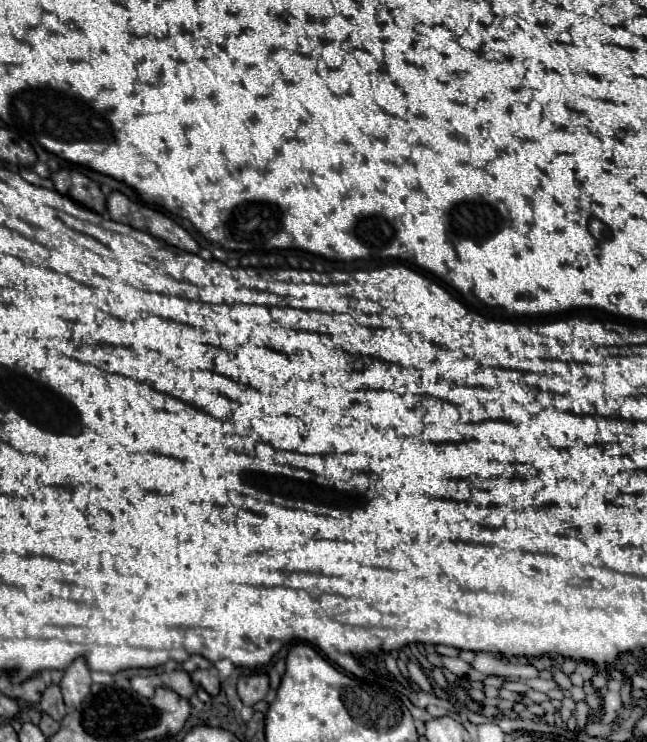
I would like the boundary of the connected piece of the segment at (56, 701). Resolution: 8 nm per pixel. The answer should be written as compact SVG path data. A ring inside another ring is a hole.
M49 685L45 689L45 695L41 697L41 703L39 703L41 711L47 713L51 719L55 721L61 721L65 717L65 705L63 705L63 699L61 699L61 689L57 685Z

